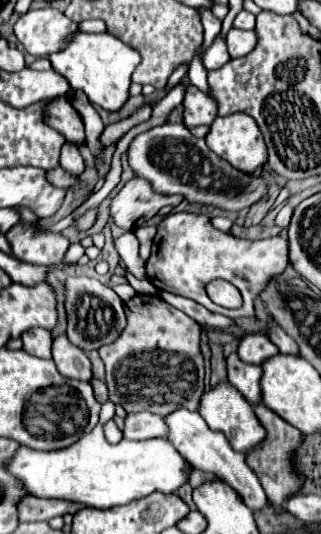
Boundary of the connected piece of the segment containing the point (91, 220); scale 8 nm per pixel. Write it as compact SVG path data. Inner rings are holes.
M94 207L94 209L88 209L86 213L82 213L82 215L76 217L74 227L76 227L78 231L88 231L88 229L92 229L94 223L96 223L96 215L98 215L98 209L96 209L96 207Z

